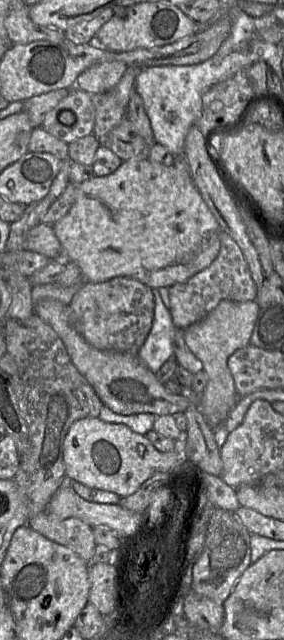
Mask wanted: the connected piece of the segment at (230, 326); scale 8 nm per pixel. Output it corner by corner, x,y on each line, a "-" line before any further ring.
222,300
203,319
184,329
183,337
191,352
202,362
207,384
199,396
199,409
212,428
218,428
228,417
238,401
234,379
228,368
228,358
238,349
250,344
250,338
258,316
256,300
237,302

